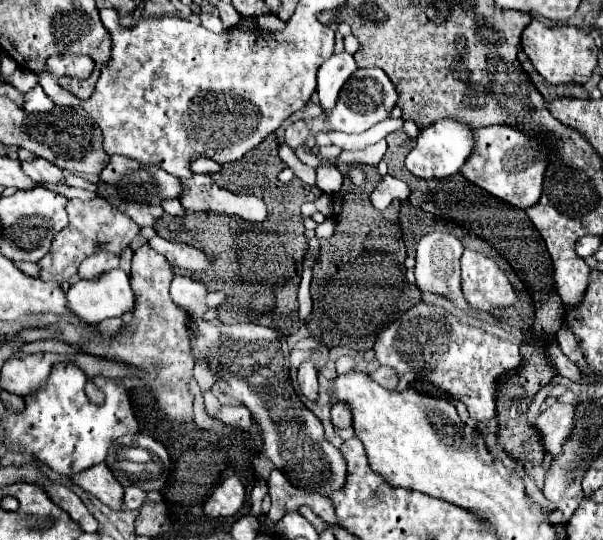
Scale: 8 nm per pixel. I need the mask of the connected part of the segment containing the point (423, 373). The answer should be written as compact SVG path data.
M420 301L418 305L408 309L392 325L388 325L384 331L380 331L376 337L376 343L374 343L376 359L380 361L380 365L392 367L398 375L396 391L404 391L412 381L428 381L434 387L442 389L444 393L452 395L456 401L462 401L466 405L470 417L476 421L486 421L486 419L496 417L496 393L498 393L496 381L504 373L516 369L522 363L518 349L520 349L518 343L504 341L490 333L484 333L482 329L464 325L454 315L448 315L448 313L444 313L444 309L424 303L424 301Z

